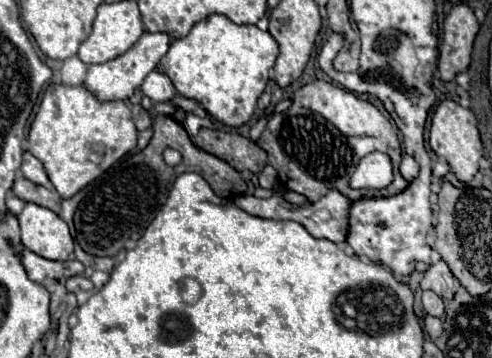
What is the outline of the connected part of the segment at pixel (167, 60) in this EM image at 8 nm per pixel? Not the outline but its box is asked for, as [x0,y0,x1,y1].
[157,15,278,127]

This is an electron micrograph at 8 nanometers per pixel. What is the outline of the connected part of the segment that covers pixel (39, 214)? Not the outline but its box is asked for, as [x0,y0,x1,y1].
[18,203,74,261]

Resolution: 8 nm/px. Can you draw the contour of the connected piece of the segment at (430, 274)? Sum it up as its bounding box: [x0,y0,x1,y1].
[422,261,456,299]

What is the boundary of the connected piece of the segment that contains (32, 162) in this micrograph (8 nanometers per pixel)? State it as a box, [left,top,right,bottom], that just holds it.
[20,151,52,189]

